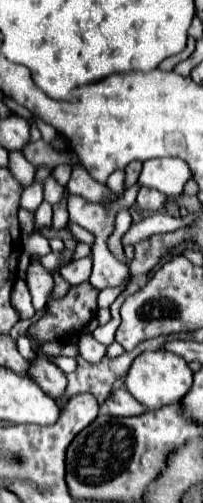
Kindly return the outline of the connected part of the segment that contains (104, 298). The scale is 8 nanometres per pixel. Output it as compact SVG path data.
M129 275L127 283L123 283L123 285L119 285L119 287L109 287L109 289L99 291L99 295L97 295L97 307L111 307L111 303L121 295L121 291L127 287L132 279L133 276Z

